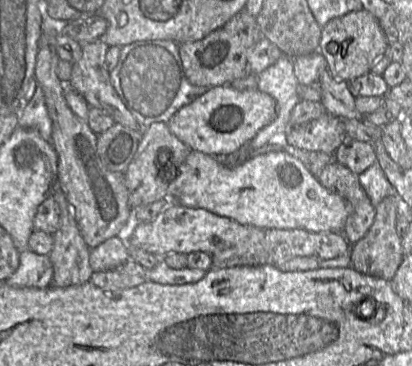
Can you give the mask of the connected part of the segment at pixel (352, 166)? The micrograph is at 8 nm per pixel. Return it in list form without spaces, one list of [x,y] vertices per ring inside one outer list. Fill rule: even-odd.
[[[347,138],[333,154],[334,161],[360,175],[377,162],[374,145]]]

